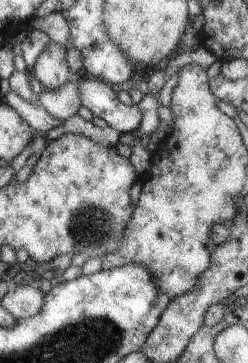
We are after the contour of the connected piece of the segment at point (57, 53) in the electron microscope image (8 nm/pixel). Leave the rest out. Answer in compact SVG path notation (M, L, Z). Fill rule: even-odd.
M52 42L38 56L30 74L42 84L44 89L56 90L73 79L67 64L67 49Z

